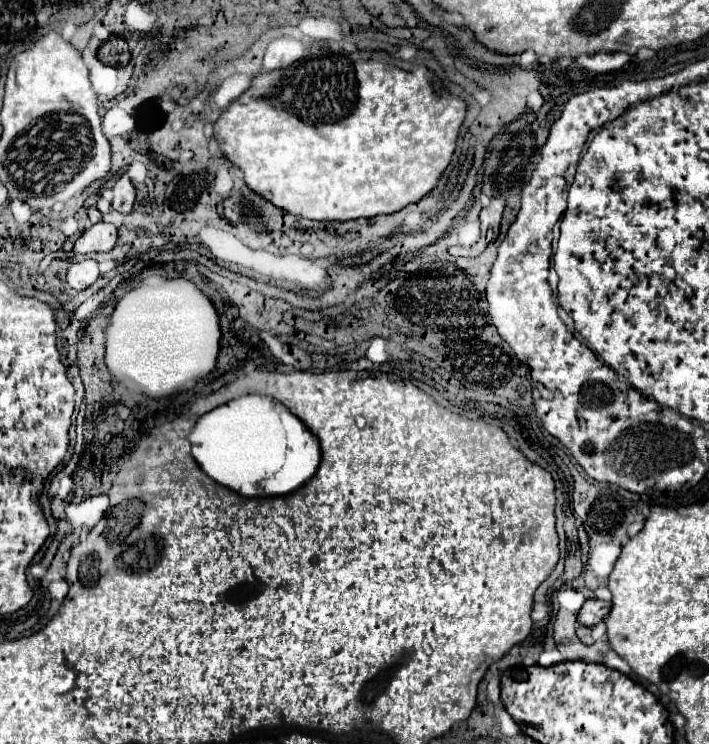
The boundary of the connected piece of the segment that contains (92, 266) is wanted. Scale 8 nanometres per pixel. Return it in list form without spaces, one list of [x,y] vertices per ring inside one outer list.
[[[82,260],[74,262],[68,270],[68,284],[74,290],[84,290],[98,278],[98,262],[96,260]]]

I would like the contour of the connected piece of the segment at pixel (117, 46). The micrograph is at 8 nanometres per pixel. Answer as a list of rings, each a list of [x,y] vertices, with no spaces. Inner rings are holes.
[[[112,34],[100,46],[100,62],[108,64],[108,66],[126,66],[130,62],[130,46],[128,46],[128,42],[122,36]]]

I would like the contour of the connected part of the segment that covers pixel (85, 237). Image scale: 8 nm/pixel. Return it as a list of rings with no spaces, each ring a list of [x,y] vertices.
[[[98,222],[92,228],[88,228],[76,242],[74,252],[76,254],[94,254],[94,252],[108,252],[116,246],[118,240],[118,228],[114,224]]]

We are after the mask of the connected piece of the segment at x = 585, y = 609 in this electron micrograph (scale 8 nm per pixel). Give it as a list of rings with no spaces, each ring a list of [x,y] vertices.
[[[586,600],[586,604],[578,612],[578,622],[584,626],[596,626],[602,622],[610,612],[610,602],[604,600]]]

